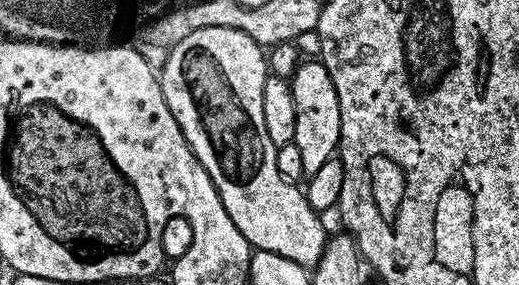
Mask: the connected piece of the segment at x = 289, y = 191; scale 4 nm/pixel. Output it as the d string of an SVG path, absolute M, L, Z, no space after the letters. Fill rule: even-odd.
M199 28L180 35L176 41L173 51L170 49L166 53L165 61L159 70L161 91L167 100L167 108L171 108L187 144L193 150L193 155L197 157L199 164L203 164L203 168L209 174L209 179L213 182L213 187L222 198L223 208L231 216L232 223L235 224L236 228L239 228L239 232L243 234L254 251L275 252L279 256L306 268L316 266L317 261L323 256L327 241L325 226L321 223L322 215L311 208L311 204L305 199L305 190L300 185L288 182L279 172L279 164L277 163L278 146L271 144L271 136L267 136L267 127L263 120L263 84L267 77L266 51L255 40L251 40L251 36L247 36L247 32L239 32L235 28Z

